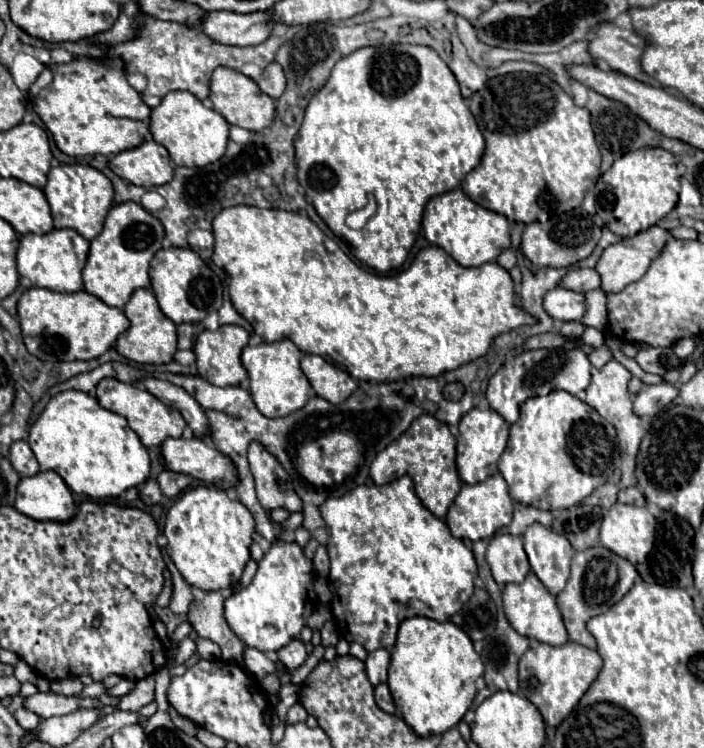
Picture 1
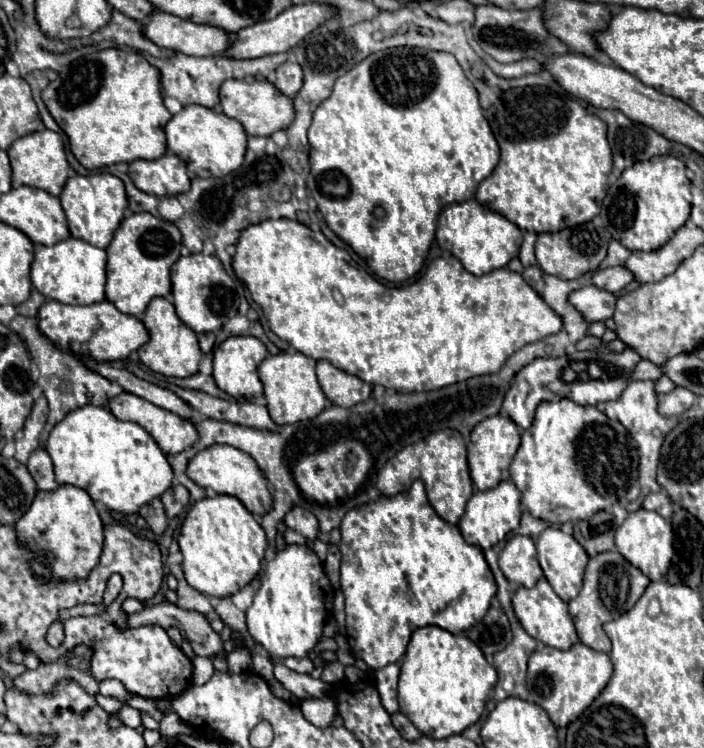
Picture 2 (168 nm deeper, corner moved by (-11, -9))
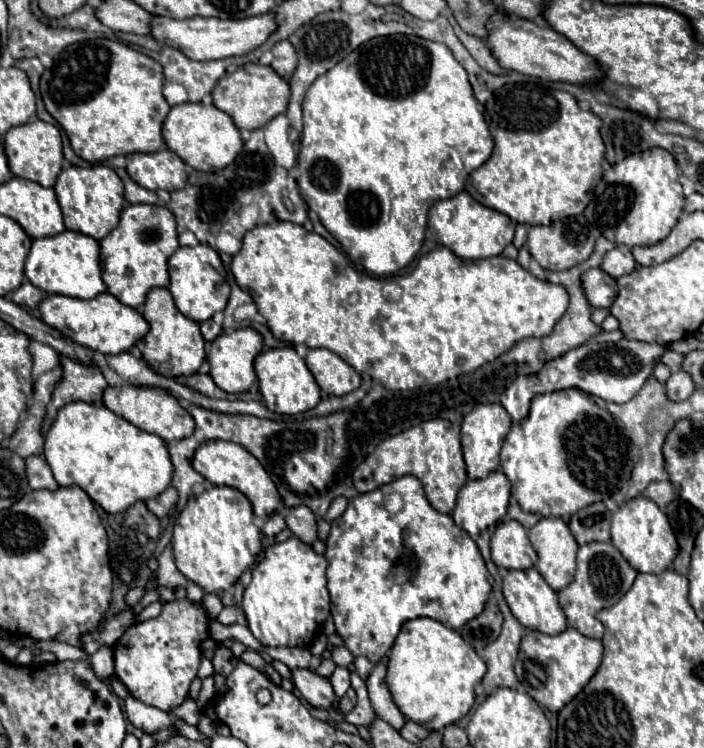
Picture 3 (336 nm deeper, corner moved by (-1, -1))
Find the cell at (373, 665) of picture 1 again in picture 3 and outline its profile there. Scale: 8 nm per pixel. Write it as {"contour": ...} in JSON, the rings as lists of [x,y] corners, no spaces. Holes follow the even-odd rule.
{"contour":[[[376,662],[370,676],[366,678],[366,686],[368,686],[368,694],[370,694],[370,702],[374,712],[386,720],[390,726],[394,726],[396,730],[400,730],[404,726],[404,716],[398,710],[398,706],[394,704],[390,690],[386,686],[386,664],[384,662]]]}

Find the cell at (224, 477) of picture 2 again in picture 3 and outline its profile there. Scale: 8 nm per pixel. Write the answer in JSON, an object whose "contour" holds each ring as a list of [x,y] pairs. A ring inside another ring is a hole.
{"contour":[[[208,440],[204,444],[200,444],[194,452],[192,458],[192,468],[202,474],[208,482],[216,484],[216,486],[230,486],[240,490],[252,504],[254,514],[260,518],[266,518],[270,514],[276,512],[276,508],[280,506],[280,496],[278,490],[274,486],[274,482],[270,480],[268,472],[262,468],[262,464],[240,444],[236,442],[228,442],[228,440]]]}

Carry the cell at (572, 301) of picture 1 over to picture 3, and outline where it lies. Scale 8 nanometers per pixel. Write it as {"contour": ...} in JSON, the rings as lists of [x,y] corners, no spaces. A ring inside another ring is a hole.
{"contour":[[[592,268],[582,274],[582,290],[592,308],[608,308],[618,294],[616,280],[600,268]]]}

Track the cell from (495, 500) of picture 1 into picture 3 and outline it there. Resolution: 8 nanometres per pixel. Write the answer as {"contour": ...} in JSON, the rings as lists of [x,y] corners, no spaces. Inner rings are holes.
{"contour":[[[492,472],[482,480],[468,480],[458,492],[452,518],[456,526],[476,538],[486,528],[498,524],[508,508],[510,482],[504,472]]]}

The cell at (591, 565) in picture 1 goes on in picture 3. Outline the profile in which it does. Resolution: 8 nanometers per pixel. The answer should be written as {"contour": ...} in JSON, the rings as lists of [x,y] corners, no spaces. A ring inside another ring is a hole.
{"contour":[[[590,542],[578,550],[578,566],[574,582],[558,592],[560,608],[566,614],[568,626],[588,638],[600,640],[604,626],[596,620],[596,612],[616,604],[634,584],[638,572],[626,562],[626,558],[614,548],[612,542]]]}

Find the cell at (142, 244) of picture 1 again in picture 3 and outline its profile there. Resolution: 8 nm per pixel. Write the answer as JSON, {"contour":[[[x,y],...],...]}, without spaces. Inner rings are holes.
{"contour":[[[148,204],[126,206],[120,214],[118,226],[106,238],[100,240],[100,264],[106,290],[112,296],[116,296],[122,304],[130,308],[140,308],[150,288],[156,286],[166,288],[170,284],[166,262],[176,252],[176,248],[178,248],[176,220],[168,208]]]}

